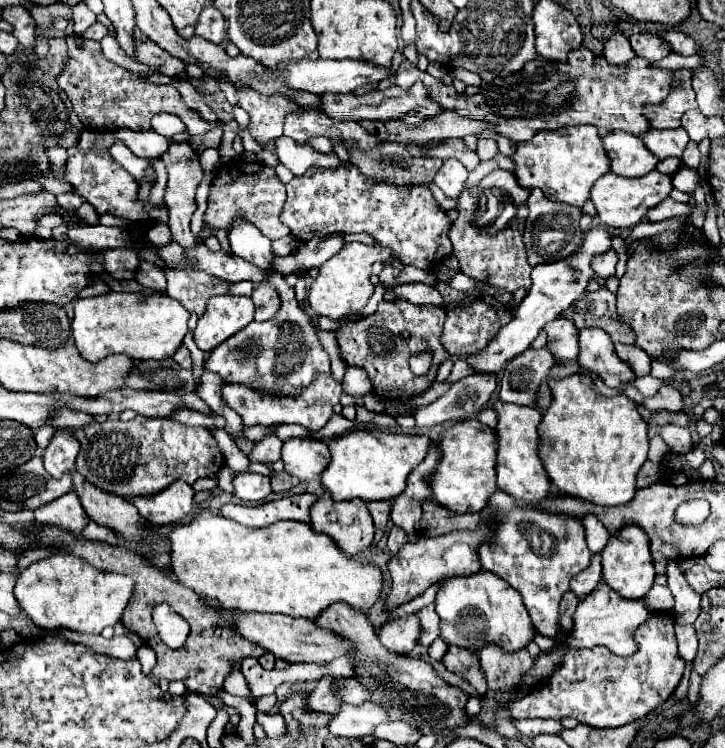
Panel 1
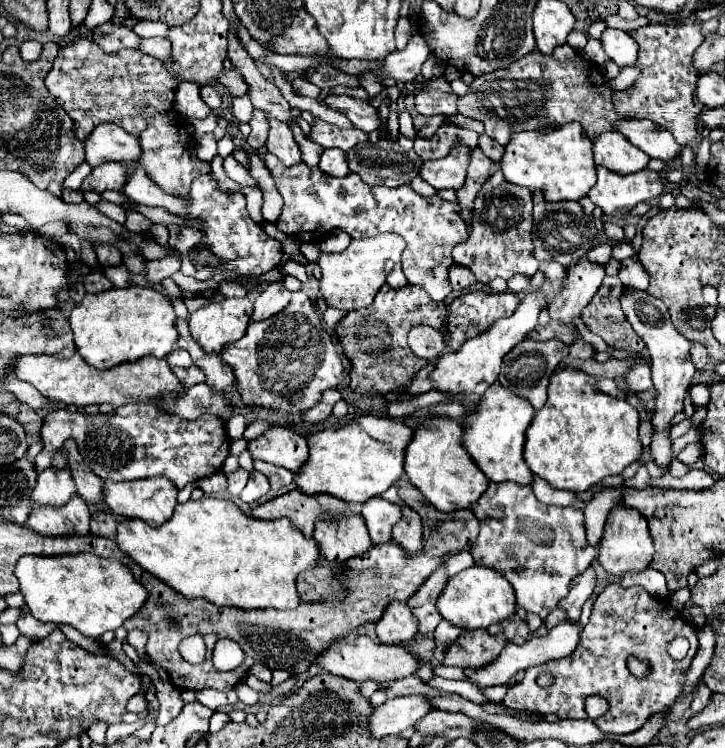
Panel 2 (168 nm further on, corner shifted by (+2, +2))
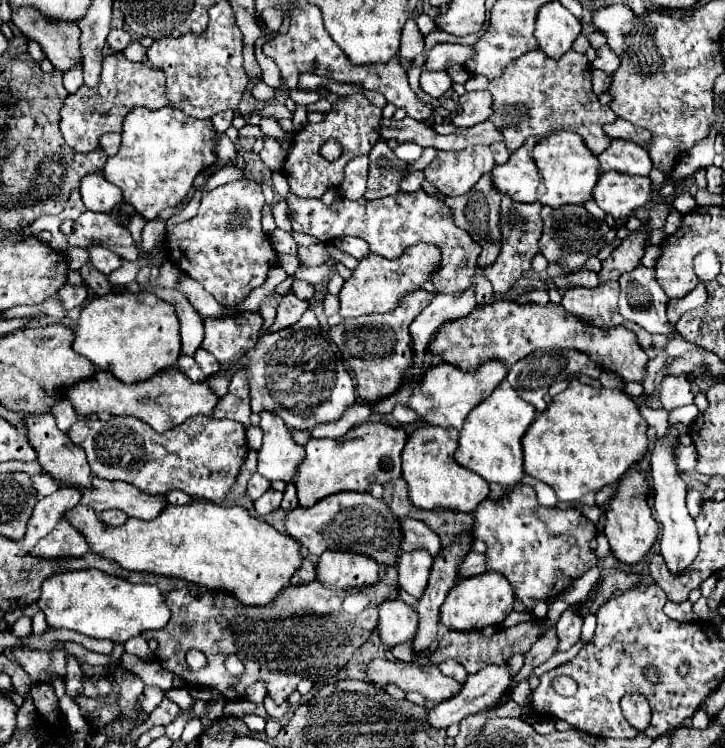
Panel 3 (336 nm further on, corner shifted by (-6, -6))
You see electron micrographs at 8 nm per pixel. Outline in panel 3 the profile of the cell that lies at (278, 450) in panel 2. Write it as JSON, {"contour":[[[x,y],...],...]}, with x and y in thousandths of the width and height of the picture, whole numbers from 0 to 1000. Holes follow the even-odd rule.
{"contour":[[[361,552],[359,560],[364,592],[356,603],[356,632],[372,643],[403,643],[408,624],[414,624],[414,614],[419,614],[419,598],[403,587],[397,571],[386,566],[386,557]]]}

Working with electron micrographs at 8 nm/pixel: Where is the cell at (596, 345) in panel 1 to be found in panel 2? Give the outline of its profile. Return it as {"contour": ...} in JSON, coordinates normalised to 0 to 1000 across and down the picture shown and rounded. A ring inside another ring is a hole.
{"contour":[[[877,488],[869,493],[869,499],[863,499],[863,509],[872,525],[891,523],[899,517],[899,496],[894,488]]]}

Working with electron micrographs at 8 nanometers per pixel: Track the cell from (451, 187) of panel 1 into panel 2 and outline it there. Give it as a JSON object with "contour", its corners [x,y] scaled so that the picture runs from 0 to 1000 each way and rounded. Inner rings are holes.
{"contour":[[[632,191],[621,205],[601,215],[585,215],[579,223],[579,237],[593,245],[599,253],[634,253],[643,239],[646,218],[651,199],[640,191]]]}

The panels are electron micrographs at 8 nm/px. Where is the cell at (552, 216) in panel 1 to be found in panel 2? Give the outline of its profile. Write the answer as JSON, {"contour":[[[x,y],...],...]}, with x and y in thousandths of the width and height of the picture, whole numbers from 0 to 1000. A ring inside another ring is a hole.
{"contour":[[[737,258],[737,344],[742,349],[770,349],[775,357],[783,357],[792,346],[806,344],[822,320],[822,303],[817,290],[811,290],[800,271],[794,269],[770,269],[759,271],[745,258]]]}

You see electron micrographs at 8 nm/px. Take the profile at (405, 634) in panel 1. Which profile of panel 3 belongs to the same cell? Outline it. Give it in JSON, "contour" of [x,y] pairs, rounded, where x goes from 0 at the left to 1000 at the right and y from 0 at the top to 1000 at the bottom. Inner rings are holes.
{"contour":[[[554,801],[532,803],[524,809],[521,844],[527,860],[541,868],[552,860],[568,860],[577,844],[577,822]]]}

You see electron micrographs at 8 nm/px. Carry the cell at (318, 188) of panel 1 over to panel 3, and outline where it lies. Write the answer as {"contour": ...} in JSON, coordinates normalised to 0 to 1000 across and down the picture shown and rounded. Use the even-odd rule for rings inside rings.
{"contour":[[[582,253],[571,258],[546,258],[519,269],[483,269],[472,263],[461,274],[447,274],[441,266],[411,266],[403,258],[397,258],[394,269],[403,285],[400,295],[406,309],[425,311],[444,325],[488,314],[502,320],[510,328],[513,338],[534,346],[546,346],[560,330],[575,324],[599,325],[610,338],[607,357],[593,368],[601,389],[618,394],[637,394],[651,381],[651,368],[659,357],[657,346],[662,338],[662,328],[640,306],[626,301],[623,282],[615,271],[588,261]]]}

